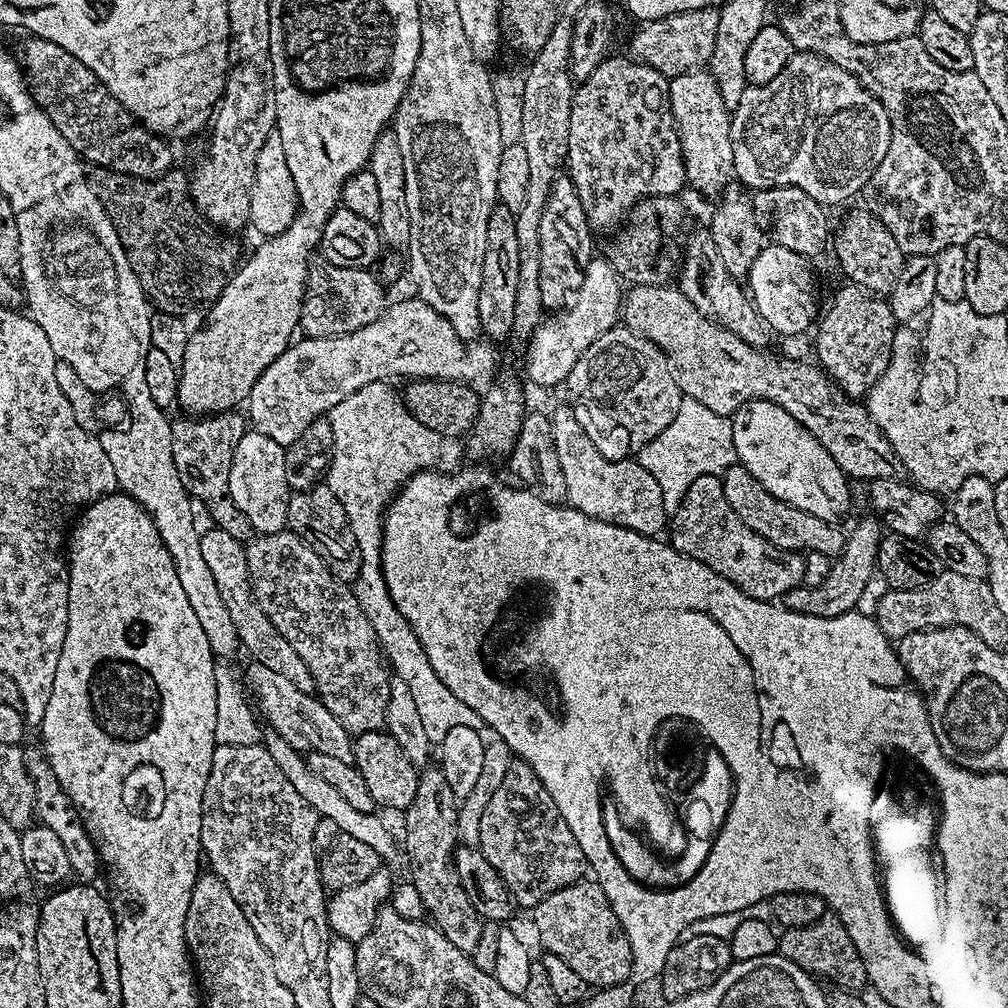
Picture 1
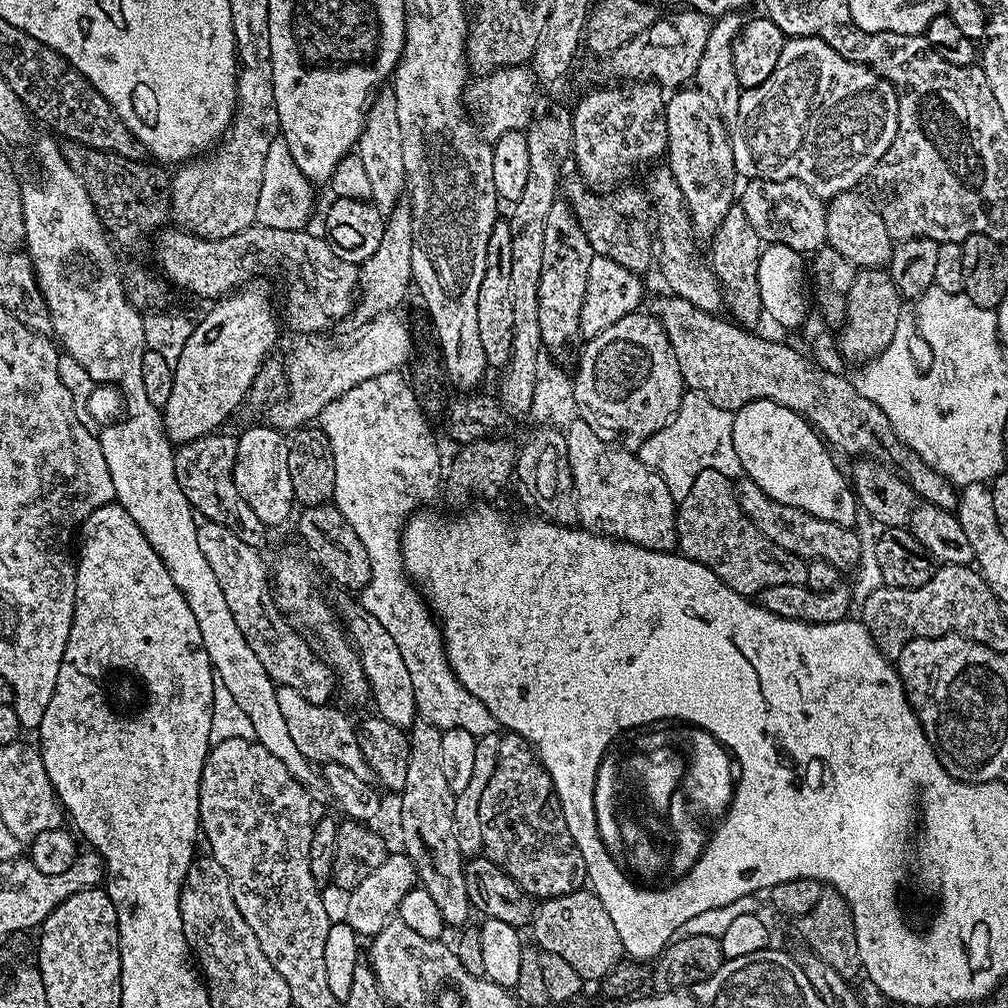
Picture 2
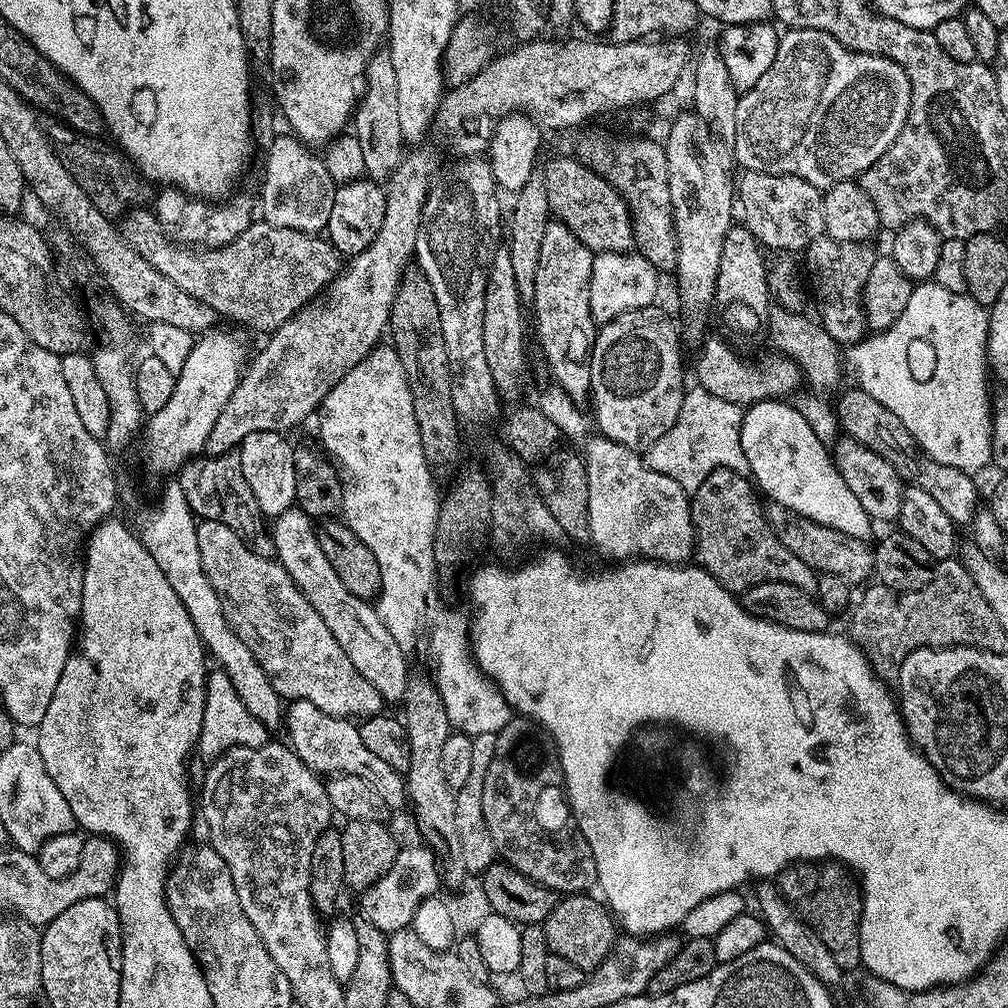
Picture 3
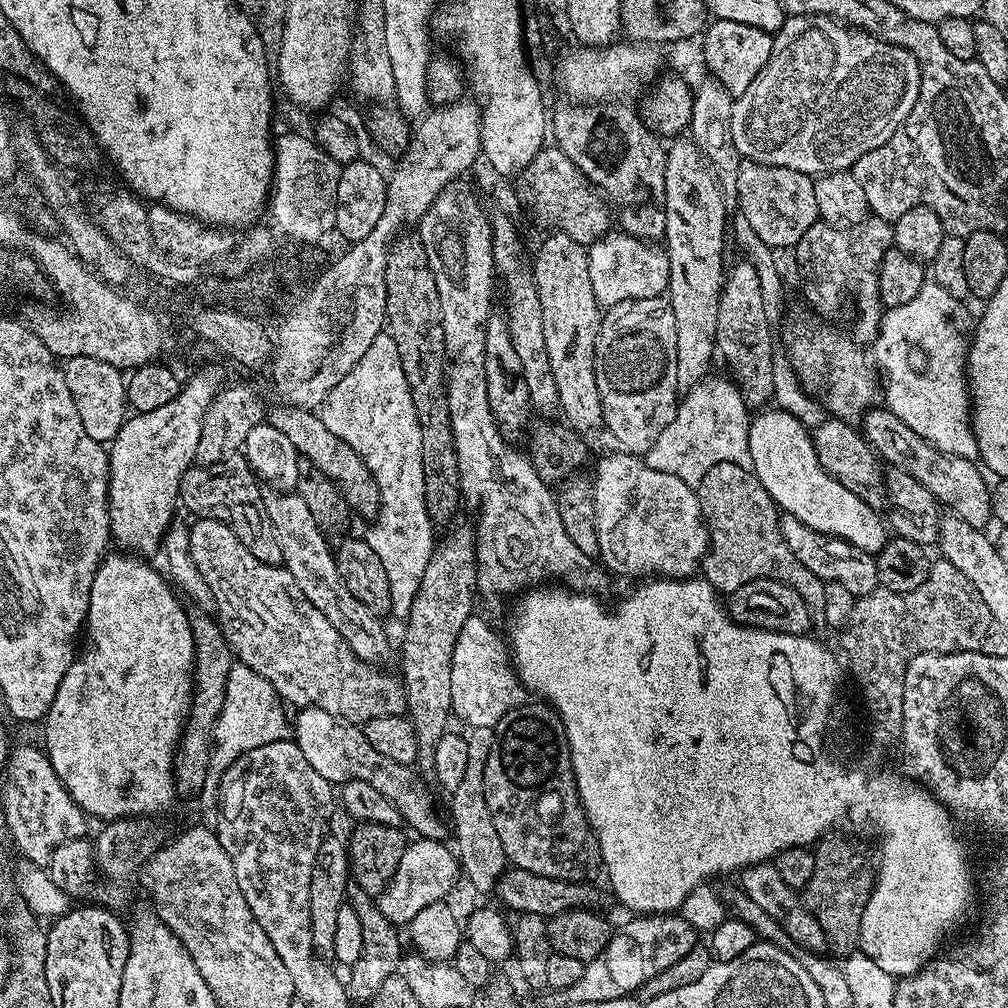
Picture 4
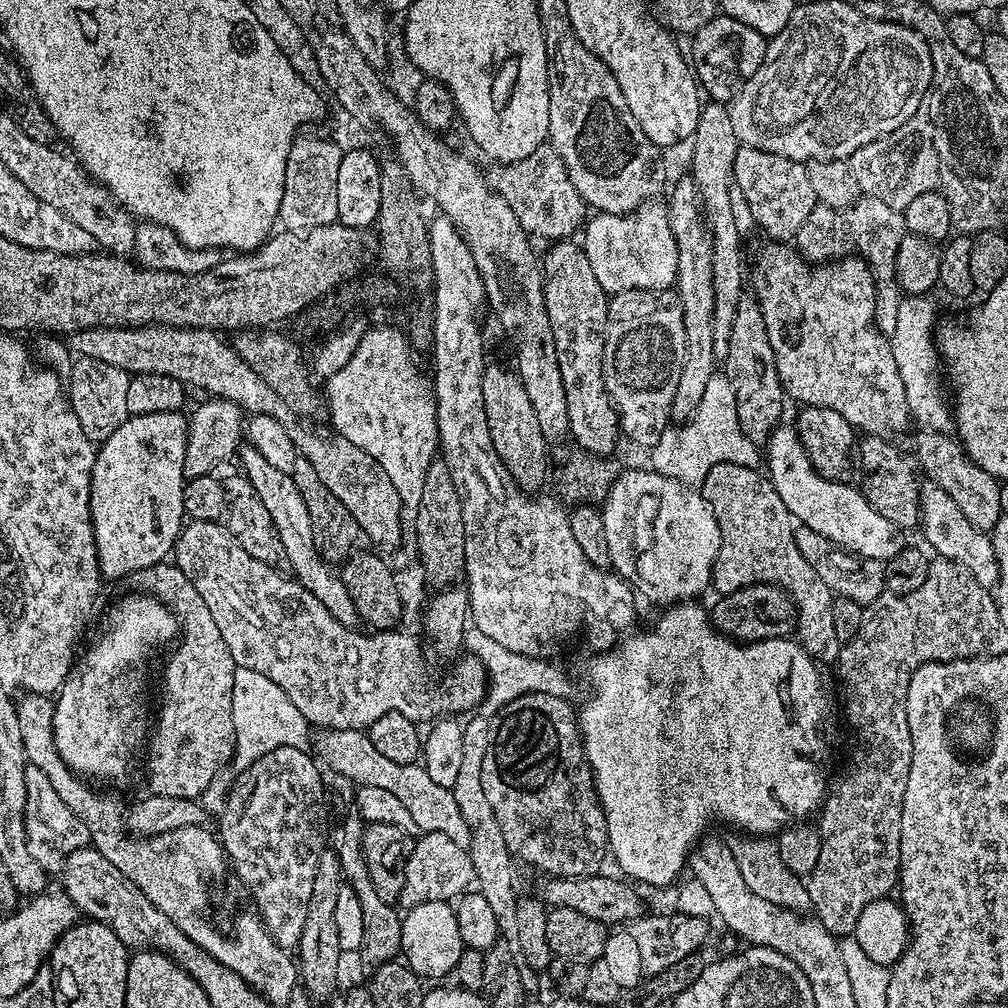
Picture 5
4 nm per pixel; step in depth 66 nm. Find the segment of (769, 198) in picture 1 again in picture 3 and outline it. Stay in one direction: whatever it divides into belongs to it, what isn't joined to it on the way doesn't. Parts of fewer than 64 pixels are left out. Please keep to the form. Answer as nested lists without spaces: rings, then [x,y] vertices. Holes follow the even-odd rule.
[[[749,171],[743,175],[738,180],[738,208],[744,211],[742,223],[765,249],[777,248],[782,252],[780,254],[800,254],[818,237],[825,235],[821,189],[797,176]]]

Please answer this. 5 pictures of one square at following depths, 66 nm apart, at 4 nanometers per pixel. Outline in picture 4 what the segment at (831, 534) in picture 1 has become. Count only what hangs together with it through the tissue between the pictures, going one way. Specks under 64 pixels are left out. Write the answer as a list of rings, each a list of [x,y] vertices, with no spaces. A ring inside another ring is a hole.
[[[787,514],[780,517],[780,533],[782,538],[786,538],[786,546],[790,546],[790,554],[794,554],[794,558],[798,558],[798,562],[802,562],[802,566],[806,566],[810,574],[814,574],[825,584],[838,582],[839,585],[846,586],[846,590],[850,590],[850,594],[858,598],[869,596],[875,588],[880,587],[878,566],[873,553],[858,550],[858,546],[837,536],[822,534],[806,526],[806,522],[798,522],[798,518]]]

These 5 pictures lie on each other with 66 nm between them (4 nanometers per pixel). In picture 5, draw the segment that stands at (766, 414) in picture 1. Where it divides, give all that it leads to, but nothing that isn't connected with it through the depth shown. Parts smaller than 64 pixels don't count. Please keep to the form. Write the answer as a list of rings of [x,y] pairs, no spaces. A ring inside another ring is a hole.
[[[781,426],[774,429],[768,437],[766,475],[772,481],[774,490],[778,490],[778,498],[786,502],[786,510],[790,510],[792,517],[803,527],[818,530],[822,538],[830,538],[830,542],[834,542],[839,548],[885,562],[893,560],[900,551],[901,529],[896,528],[894,522],[886,522],[886,518],[882,518],[882,514],[874,510],[867,495],[859,487],[856,489],[852,488],[851,483],[839,484],[822,478],[822,474],[814,470],[795,427]]]

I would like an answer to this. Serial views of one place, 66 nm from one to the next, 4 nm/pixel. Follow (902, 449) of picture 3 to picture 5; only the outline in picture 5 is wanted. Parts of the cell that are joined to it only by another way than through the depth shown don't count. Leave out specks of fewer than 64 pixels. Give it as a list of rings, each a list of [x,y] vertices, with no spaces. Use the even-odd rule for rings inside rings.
[[[924,430],[919,434],[921,436],[916,440],[916,456],[914,455],[919,471],[923,475],[925,472],[924,476],[929,481],[940,486],[954,498],[955,505],[962,510],[972,526],[984,533],[991,533],[1001,516],[1005,515],[1000,497],[1000,480],[973,462],[964,451],[964,446],[959,439],[931,430]]]

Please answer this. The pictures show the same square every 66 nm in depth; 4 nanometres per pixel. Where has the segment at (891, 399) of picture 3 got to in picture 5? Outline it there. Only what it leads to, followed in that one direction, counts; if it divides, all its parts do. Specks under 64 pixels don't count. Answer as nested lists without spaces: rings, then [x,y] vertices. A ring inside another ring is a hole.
[[[912,294],[901,299],[898,308],[898,326],[890,338],[894,362],[898,362],[898,374],[902,374],[902,386],[906,386],[906,402],[912,412],[912,420],[920,423],[924,430],[941,434],[947,433],[954,424],[954,412],[950,400],[944,397],[940,389],[942,384],[942,361],[936,347],[935,331],[936,304],[924,294]]]

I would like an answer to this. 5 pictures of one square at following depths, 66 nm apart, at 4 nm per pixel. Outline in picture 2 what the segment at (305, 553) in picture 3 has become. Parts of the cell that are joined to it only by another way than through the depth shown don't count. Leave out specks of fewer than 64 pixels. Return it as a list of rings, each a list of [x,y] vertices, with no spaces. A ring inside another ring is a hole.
[[[355,599],[344,600],[338,604],[338,612],[345,626],[346,634],[360,656],[373,705],[377,705],[375,708],[377,715],[386,718],[388,722],[393,722],[399,728],[411,729],[418,719],[414,687],[392,635],[380,626],[378,620],[367,615],[365,609]]]

